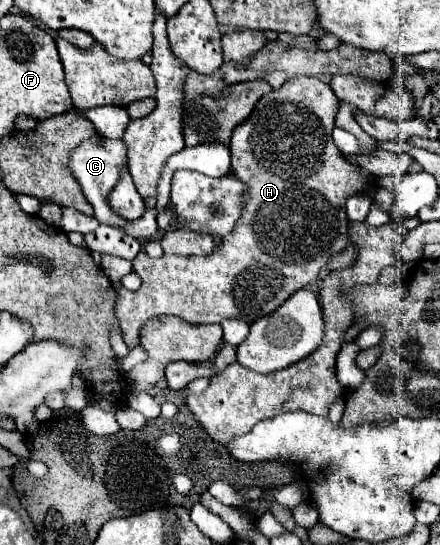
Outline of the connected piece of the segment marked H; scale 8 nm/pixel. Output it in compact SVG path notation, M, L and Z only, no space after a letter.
M296 76L292 80L286 80L278 90L272 90L268 94L264 94L256 108L252 110L252 114L248 116L246 122L242 122L234 134L232 134L232 140L230 140L230 152L232 152L232 174L236 174L236 178L240 182L246 184L248 188L248 200L244 202L244 210L236 222L236 226L232 228L232 232L228 236L224 236L218 246L214 248L212 254L208 256L168 256L164 254L162 258L150 258L144 250L138 252L138 256L132 260L134 264L134 272L142 278L142 286L138 292L128 292L126 288L120 288L118 290L118 318L122 322L122 330L124 330L124 338L126 338L126 344L128 348L134 348L138 346L138 332L140 328L144 326L146 320L150 320L152 316L162 316L162 314L174 314L178 316L180 320L188 322L188 324L220 324L222 320L226 318L238 318L238 320L246 320L246 322L254 322L270 312L274 312L282 302L286 302L296 290L302 290L306 288L308 284L312 284L314 280L320 278L320 270L324 270L326 262L330 260L332 254L344 250L344 246L348 244L348 220L346 220L346 200L354 194L360 194L360 192L372 192L372 190L378 190L378 178L360 170L358 166L354 166L352 162L346 160L346 156L334 146L332 142L332 130L334 130L334 118L336 118L336 112L338 112L338 98L336 94L332 92L332 88L318 80L318 78L312 78L312 76Z

